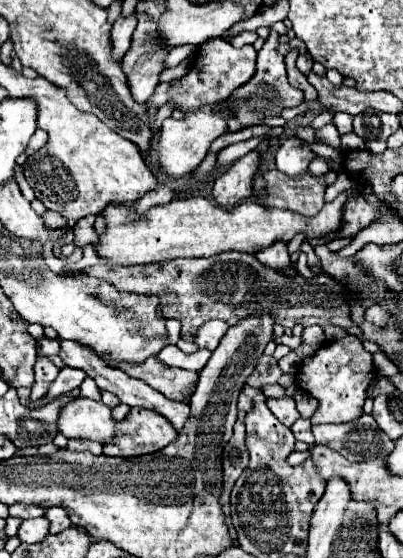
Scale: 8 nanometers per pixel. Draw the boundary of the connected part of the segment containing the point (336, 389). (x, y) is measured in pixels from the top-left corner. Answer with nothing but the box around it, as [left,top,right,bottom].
[296,336,376,424]

